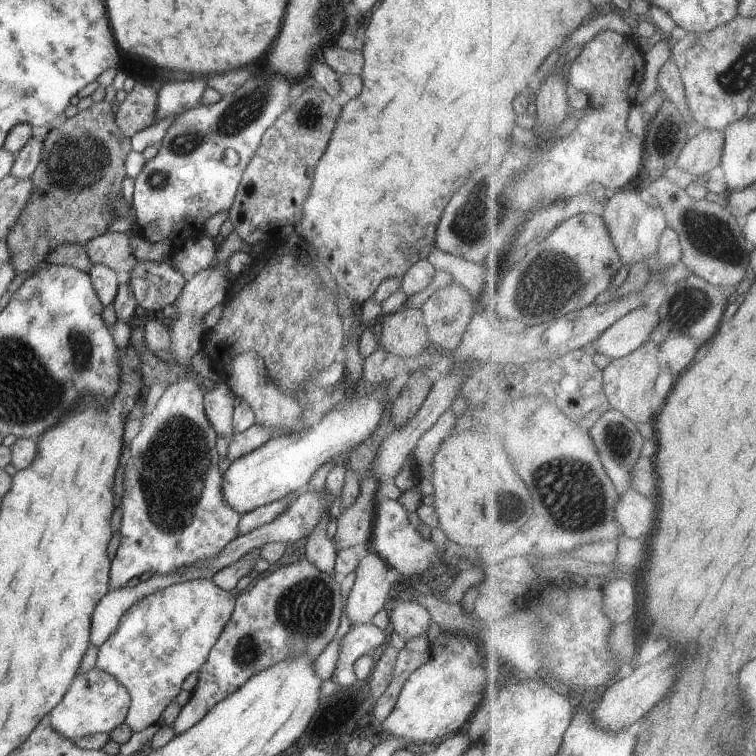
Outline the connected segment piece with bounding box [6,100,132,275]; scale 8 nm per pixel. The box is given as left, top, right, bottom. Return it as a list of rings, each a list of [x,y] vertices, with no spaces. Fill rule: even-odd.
[[[106,100],[96,102],[87,110],[79,111],[76,116],[68,118],[60,128],[50,129],[42,140],[43,160],[36,166],[30,178],[34,184],[32,196],[6,236],[16,275],[24,274],[26,270],[43,263],[45,257],[60,244],[77,243],[84,246],[88,240],[108,232],[109,225],[116,220],[110,202],[123,196],[122,182],[127,176],[124,163],[132,149],[131,140],[124,137],[116,125],[114,109],[115,103]]]

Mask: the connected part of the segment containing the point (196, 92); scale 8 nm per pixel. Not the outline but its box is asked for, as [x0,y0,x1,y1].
[157,79,206,120]

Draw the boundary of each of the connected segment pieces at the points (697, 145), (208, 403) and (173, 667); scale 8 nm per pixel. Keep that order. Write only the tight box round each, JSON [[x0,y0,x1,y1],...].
[[678,128,726,177],[204,382,237,438],[95,578,235,733]]

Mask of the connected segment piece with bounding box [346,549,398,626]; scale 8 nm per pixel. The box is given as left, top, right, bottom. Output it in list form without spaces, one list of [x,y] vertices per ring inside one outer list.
[[[374,550],[363,556],[356,567],[356,578],[348,599],[346,612],[352,625],[370,623],[372,617],[395,596],[398,585],[388,581],[387,562]]]

